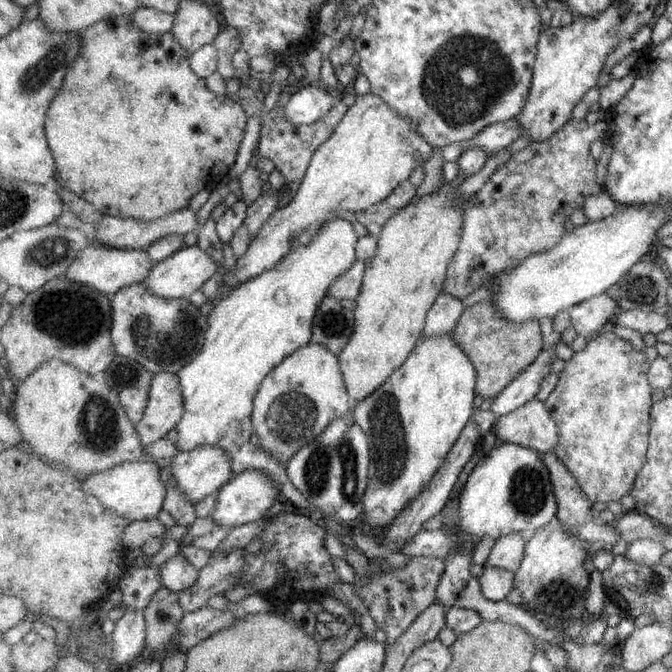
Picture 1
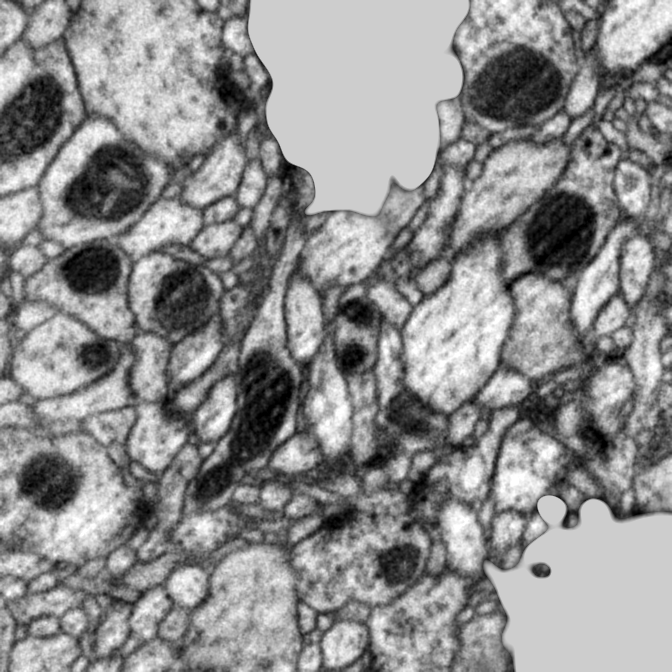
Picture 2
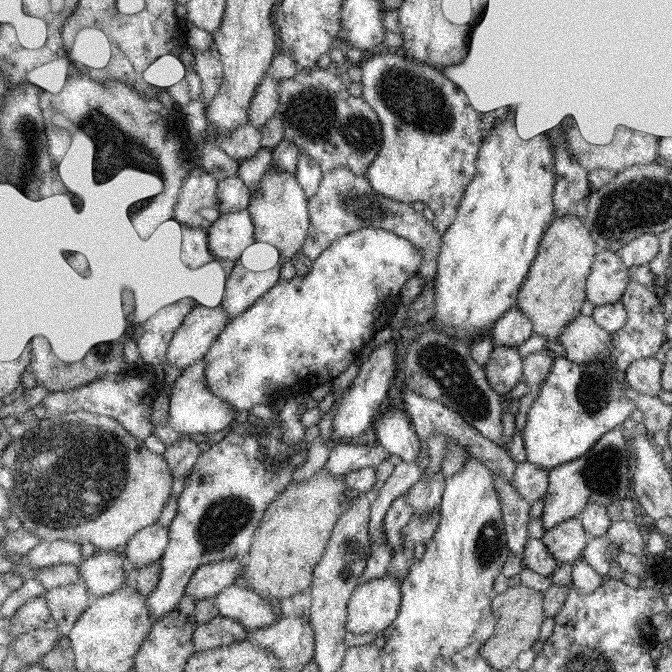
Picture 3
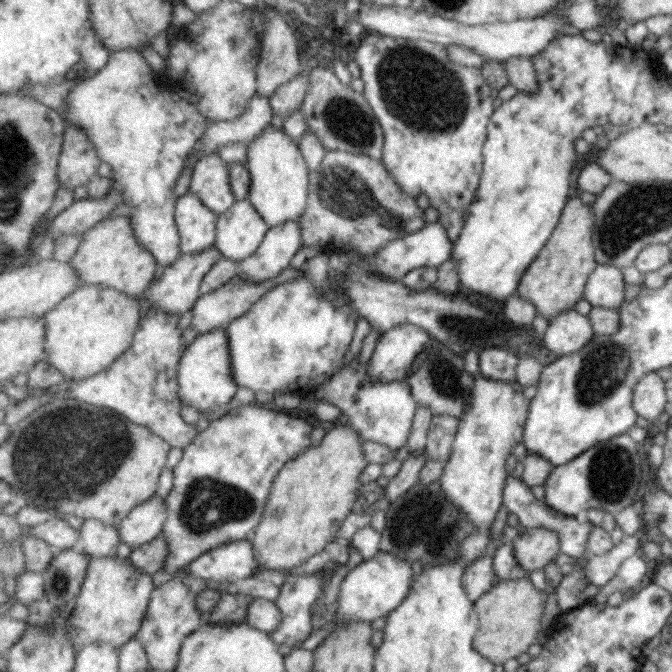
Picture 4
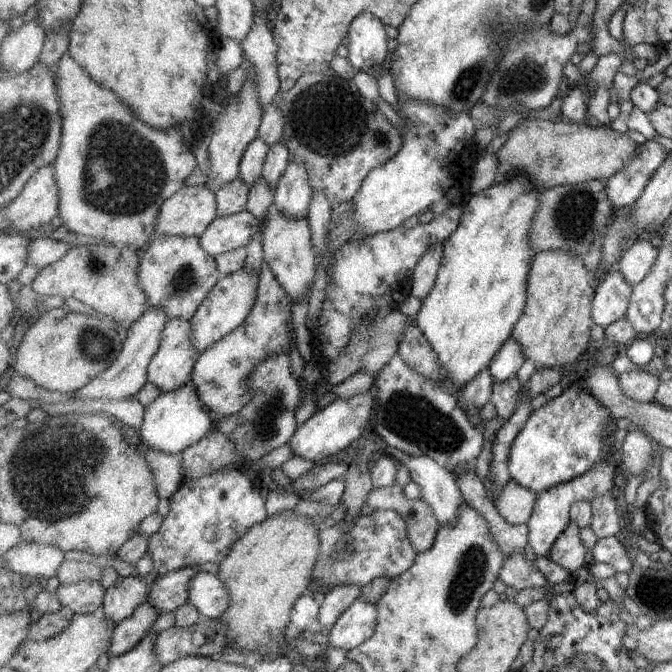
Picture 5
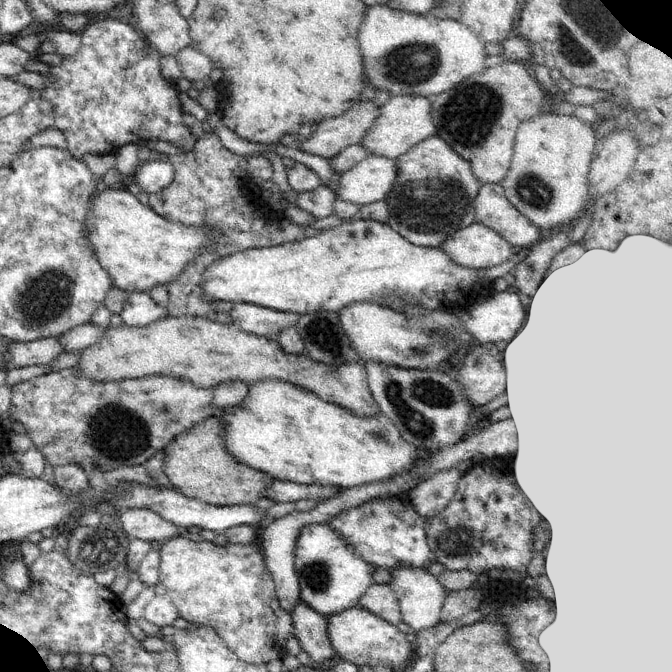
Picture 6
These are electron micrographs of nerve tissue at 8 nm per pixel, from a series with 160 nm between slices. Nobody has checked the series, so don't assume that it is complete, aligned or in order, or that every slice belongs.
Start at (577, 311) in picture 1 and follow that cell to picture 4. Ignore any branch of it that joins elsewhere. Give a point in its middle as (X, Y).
(606, 287)

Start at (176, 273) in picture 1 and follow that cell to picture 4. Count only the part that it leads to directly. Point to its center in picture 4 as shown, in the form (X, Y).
(241, 231)

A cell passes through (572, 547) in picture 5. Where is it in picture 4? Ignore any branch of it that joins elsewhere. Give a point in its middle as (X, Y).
(535, 550)

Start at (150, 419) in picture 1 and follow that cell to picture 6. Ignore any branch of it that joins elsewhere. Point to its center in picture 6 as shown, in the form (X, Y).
(477, 248)

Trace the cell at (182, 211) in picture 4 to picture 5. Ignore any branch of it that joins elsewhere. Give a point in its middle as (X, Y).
(176, 273)

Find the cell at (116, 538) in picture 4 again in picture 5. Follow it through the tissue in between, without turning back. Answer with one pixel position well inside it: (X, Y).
(88, 597)

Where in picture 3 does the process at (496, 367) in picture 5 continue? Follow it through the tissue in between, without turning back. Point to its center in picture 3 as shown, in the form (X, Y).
(516, 328)

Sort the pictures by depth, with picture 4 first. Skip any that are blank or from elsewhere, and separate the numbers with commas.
4, 3, 5, 2, 6, 1

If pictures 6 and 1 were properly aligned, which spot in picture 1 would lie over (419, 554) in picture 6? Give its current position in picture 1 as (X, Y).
(453, 537)

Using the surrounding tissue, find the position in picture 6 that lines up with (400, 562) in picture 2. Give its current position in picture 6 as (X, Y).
(454, 539)

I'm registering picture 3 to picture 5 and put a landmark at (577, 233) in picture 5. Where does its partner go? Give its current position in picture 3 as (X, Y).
(573, 224)

